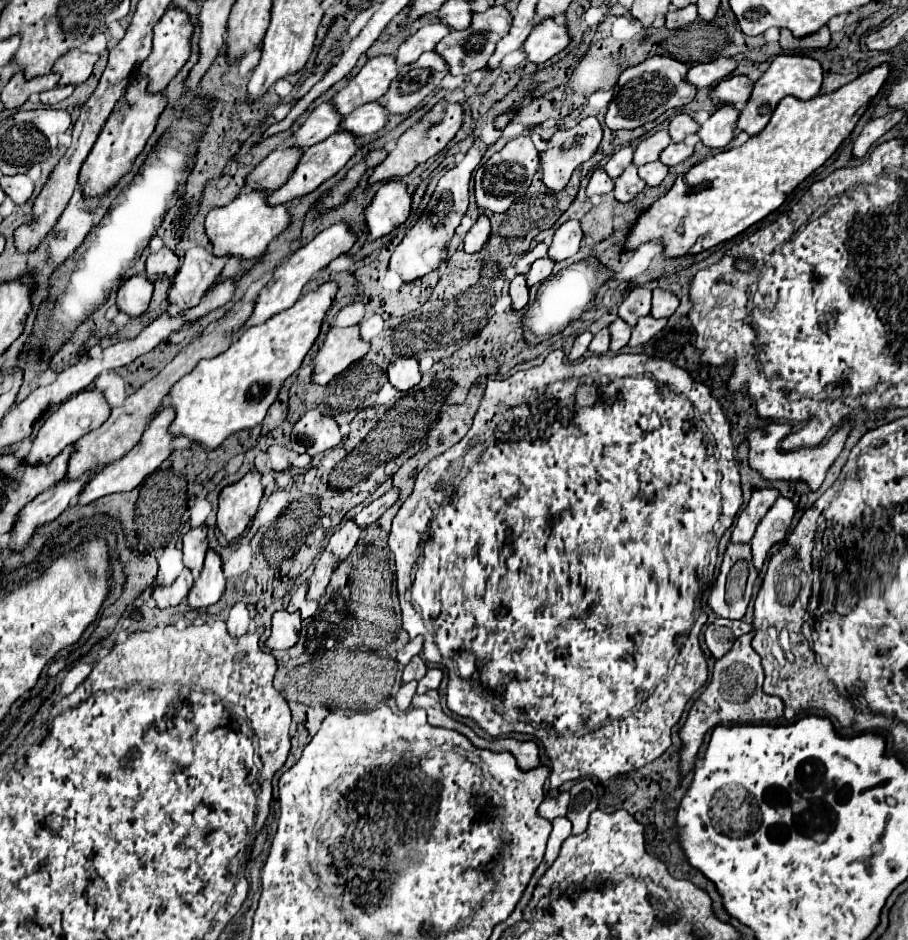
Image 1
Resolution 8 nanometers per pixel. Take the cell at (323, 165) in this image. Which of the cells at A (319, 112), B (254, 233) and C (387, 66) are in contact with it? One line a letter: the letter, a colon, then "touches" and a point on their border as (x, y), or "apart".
A: touches (323, 140)
B: touches (275, 204)
C: apart

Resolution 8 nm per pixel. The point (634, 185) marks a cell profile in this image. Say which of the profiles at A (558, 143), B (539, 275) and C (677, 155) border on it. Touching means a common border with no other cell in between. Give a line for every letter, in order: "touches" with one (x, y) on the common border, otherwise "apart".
A: apart
B: apart
C: apart

